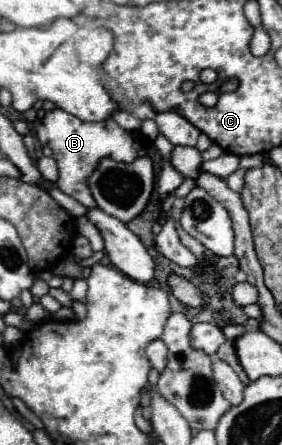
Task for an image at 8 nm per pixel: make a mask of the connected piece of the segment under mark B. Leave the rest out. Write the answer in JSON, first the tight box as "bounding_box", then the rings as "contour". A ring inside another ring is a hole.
{"bounding_box":[34,109,146,207],"contour":[[[54,109],[54,111],[46,113],[42,119],[36,119],[34,127],[36,127],[36,135],[38,135],[40,143],[48,145],[54,151],[54,159],[58,163],[58,173],[60,173],[56,187],[62,193],[80,201],[84,207],[96,207],[92,193],[86,185],[86,179],[96,169],[96,165],[102,157],[112,157],[114,161],[132,163],[136,157],[146,153],[144,141],[138,139],[136,135],[132,135],[130,131],[124,131],[122,127],[118,127],[112,119],[106,119],[100,123],[86,123],[62,109]]]}

